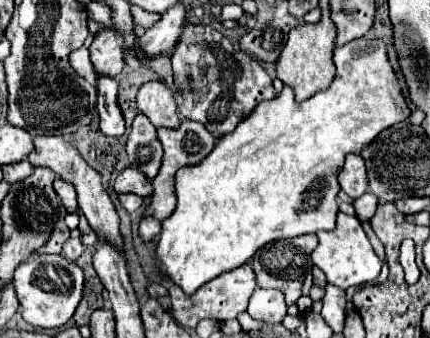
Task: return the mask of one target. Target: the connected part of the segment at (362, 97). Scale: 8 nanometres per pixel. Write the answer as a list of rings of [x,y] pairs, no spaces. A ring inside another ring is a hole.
[[[351,40],[349,44],[335,48],[333,62],[337,74],[327,90],[297,102],[293,88],[285,86],[277,98],[257,104],[249,118],[243,118],[231,134],[221,136],[207,158],[199,164],[181,168],[175,174],[177,206],[173,214],[161,222],[155,258],[159,260],[163,274],[187,296],[195,294],[207,280],[247,264],[265,244],[319,230],[333,230],[337,194],[341,190],[337,174],[343,168],[345,156],[351,152],[359,154],[381,130],[407,120],[411,114],[397,84],[397,76],[387,62],[387,50],[381,40]]]

